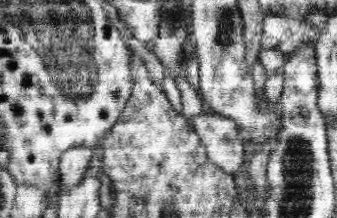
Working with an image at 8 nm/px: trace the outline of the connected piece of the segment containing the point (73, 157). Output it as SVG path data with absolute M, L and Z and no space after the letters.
M86 146L72 147L62 154L58 169L60 169L60 189L63 192L70 192L76 184L82 182L84 173L90 166L92 148Z

